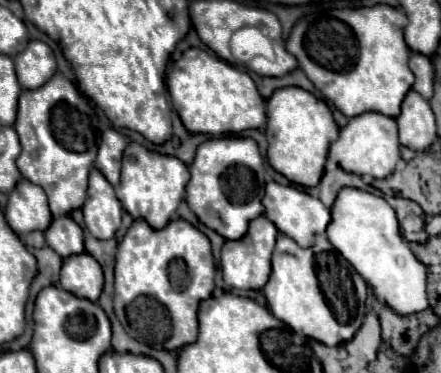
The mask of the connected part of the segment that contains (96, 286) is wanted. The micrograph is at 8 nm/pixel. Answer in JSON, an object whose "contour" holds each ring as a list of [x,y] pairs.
{"contour":[[[89,253],[71,255],[63,261],[59,285],[71,293],[77,293],[77,297],[89,297],[89,301],[97,301],[103,289],[101,265]]]}

